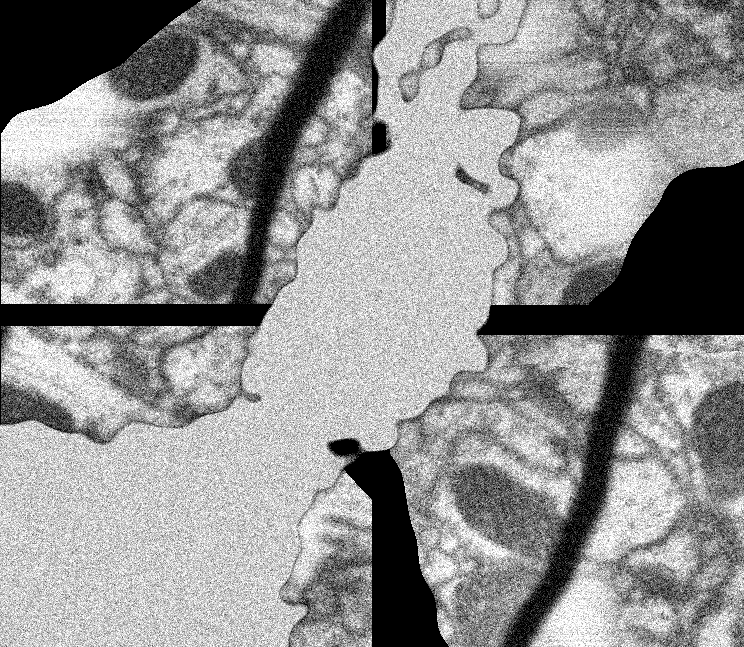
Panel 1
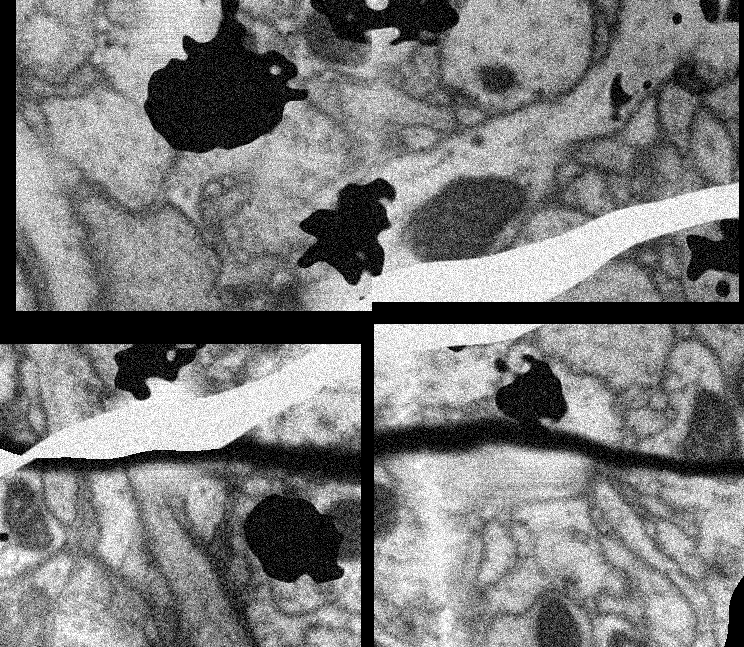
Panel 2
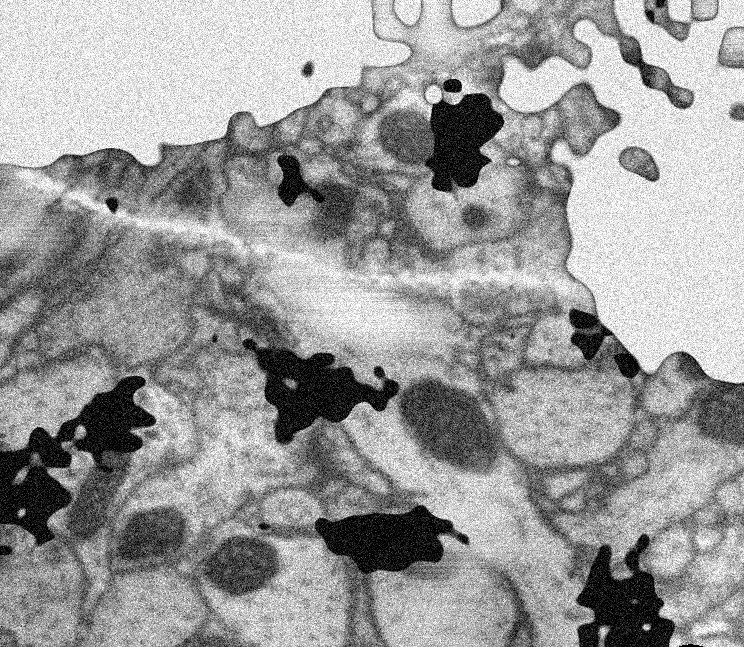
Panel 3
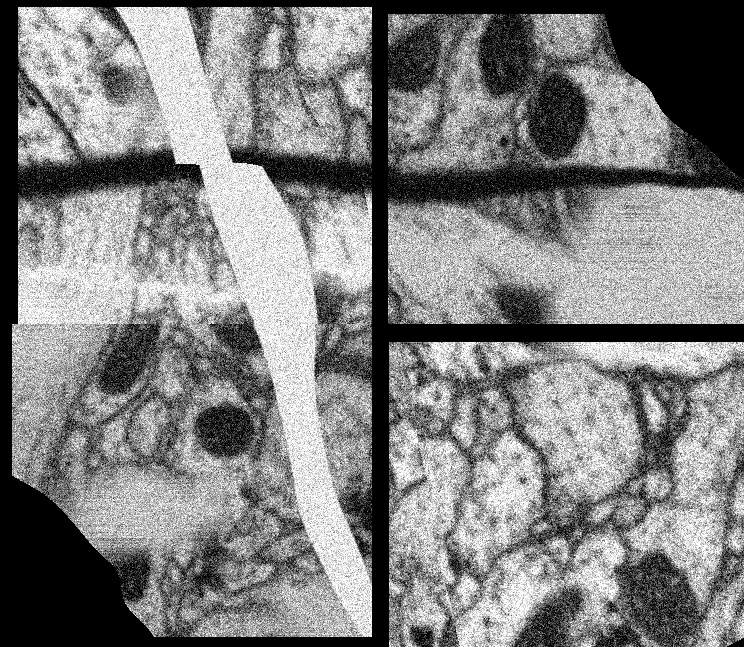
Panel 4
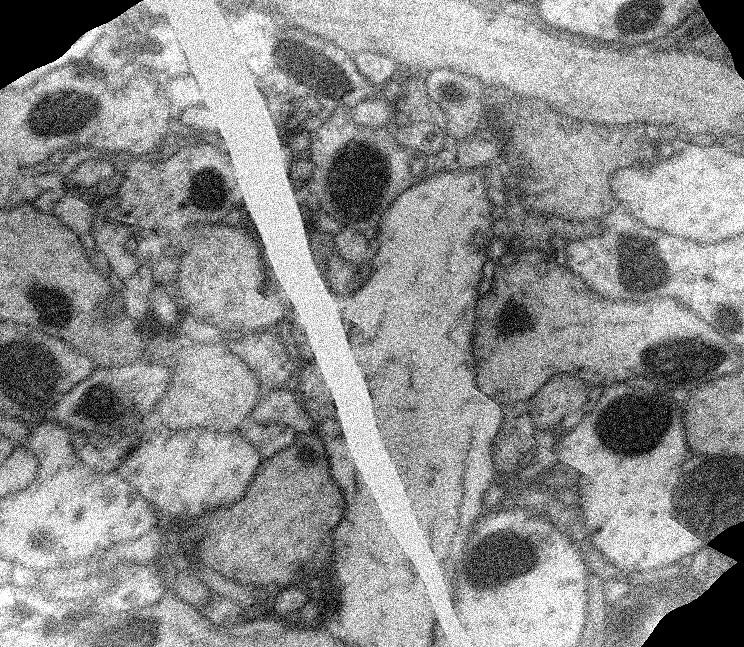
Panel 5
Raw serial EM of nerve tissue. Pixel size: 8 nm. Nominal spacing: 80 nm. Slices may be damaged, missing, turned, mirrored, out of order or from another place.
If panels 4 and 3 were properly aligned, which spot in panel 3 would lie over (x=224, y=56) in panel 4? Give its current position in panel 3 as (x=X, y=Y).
(x=5, y=298)

